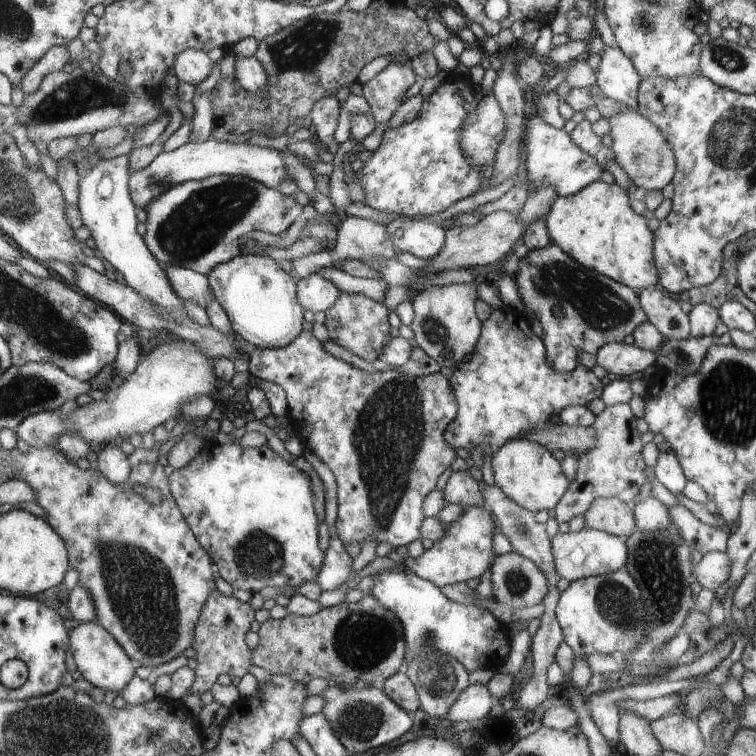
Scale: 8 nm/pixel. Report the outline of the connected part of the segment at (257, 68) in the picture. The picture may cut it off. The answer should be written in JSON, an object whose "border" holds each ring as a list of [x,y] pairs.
{"border":[[[255,55],[247,56],[235,56],[235,73],[234,77],[236,81],[250,94],[262,98],[266,96],[268,92],[268,78],[266,78],[266,72],[264,67]]]}

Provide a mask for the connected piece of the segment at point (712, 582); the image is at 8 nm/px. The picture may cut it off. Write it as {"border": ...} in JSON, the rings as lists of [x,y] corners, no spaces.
{"border":[[[709,552],[702,556],[698,566],[694,568],[694,580],[709,590],[716,590],[720,584],[724,584],[730,574],[730,560],[724,552]]]}

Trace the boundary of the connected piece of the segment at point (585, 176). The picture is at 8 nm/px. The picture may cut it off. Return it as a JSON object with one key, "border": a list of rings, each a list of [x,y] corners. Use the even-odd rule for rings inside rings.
{"border":[[[530,114],[528,117],[522,146],[524,177],[532,189],[540,188],[542,184],[544,186],[552,184],[556,186],[558,196],[572,196],[582,188],[586,188],[588,184],[600,181],[600,176],[605,171],[590,153],[573,141],[570,133],[564,128],[554,128],[536,114]]]}

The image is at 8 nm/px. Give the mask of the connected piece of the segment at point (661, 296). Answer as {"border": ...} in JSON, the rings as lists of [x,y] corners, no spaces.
{"border":[[[659,285],[636,291],[641,307],[666,341],[690,337],[689,315],[682,310],[676,298]]]}

